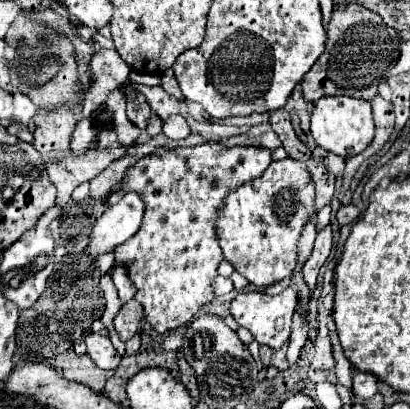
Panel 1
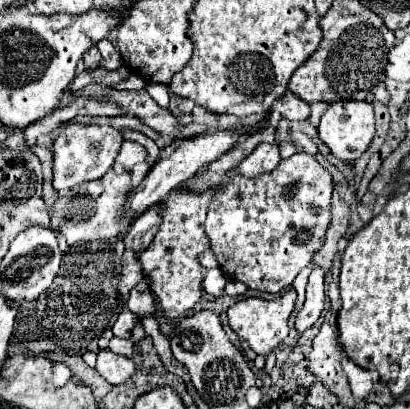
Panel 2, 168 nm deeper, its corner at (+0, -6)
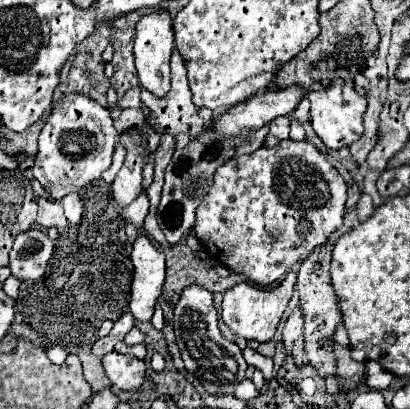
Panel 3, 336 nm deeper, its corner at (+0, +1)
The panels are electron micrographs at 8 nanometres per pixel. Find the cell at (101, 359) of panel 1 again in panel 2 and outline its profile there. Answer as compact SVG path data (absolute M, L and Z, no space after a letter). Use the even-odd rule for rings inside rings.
M104 349L98 353L98 363L96 363L96 371L112 385L120 385L126 379L132 377L136 365L132 359L122 357L112 353L110 349Z

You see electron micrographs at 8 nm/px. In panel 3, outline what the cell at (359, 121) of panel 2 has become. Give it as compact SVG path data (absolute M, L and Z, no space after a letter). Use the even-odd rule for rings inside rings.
M330 86L322 92L310 92L308 98L312 102L312 108L310 108L312 128L330 150L340 150L344 146L350 146L362 136L364 132L362 116L366 112L368 100L366 96L358 94L352 86Z

